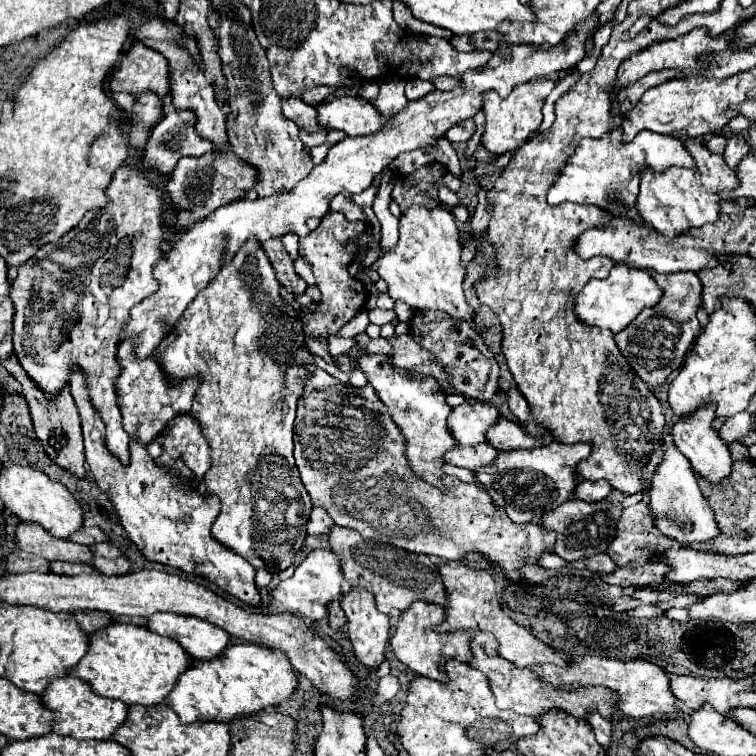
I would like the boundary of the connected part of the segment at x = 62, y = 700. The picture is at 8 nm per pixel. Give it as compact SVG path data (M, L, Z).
M63 677L51 681L51 685L43 691L43 705L57 713L57 721L53 733L69 735L75 739L111 739L115 729L127 721L127 705L123 701L99 697L87 681L79 681L77 677Z

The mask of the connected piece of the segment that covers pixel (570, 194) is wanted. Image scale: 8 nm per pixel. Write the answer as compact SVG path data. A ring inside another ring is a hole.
M615 129L601 139L583 139L577 145L575 155L567 161L567 167L561 171L561 177L547 193L547 201L551 205L563 201L581 203L581 205L599 205L607 209L613 217L625 217L625 213L635 207L641 169L653 169L655 173L663 173L673 165L675 167L695 165L695 159L691 159L685 143L671 135L643 131L637 133L637 137L629 143L625 143L621 135L623 129Z

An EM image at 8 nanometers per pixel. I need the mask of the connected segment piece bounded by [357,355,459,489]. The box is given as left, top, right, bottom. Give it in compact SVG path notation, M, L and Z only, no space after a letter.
M361 355L357 363L367 375L369 385L375 387L377 395L391 411L397 427L403 431L407 439L407 459L411 461L417 477L437 485L439 489L445 489L445 483L441 481L443 467L447 465L443 463L443 453L447 453L447 449L455 449L459 441L447 433L447 413L451 413L453 407L447 403L447 395L439 389L437 379L427 375L413 377L405 369L395 367L387 355Z

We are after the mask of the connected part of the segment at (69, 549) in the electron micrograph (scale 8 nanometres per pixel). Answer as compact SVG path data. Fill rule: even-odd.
M21 523L17 527L17 545L19 549L45 557L47 561L69 561L69 563L91 563L91 547L73 543L69 539L57 539L47 533L41 525Z

